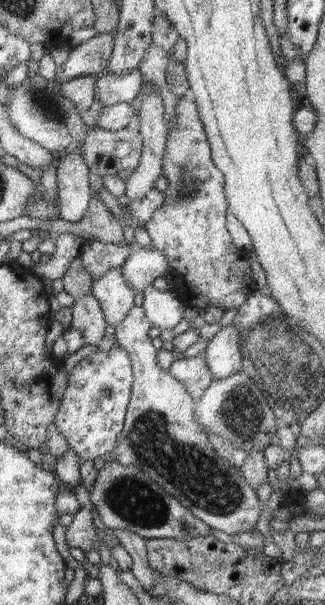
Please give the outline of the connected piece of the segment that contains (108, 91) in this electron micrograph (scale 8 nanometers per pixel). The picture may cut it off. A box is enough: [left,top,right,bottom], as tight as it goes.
[95,69,144,107]

